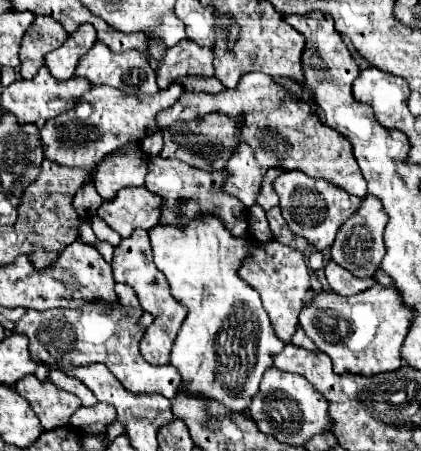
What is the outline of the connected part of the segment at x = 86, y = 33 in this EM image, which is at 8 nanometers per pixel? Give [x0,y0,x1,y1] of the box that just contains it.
[45,24,95,82]

